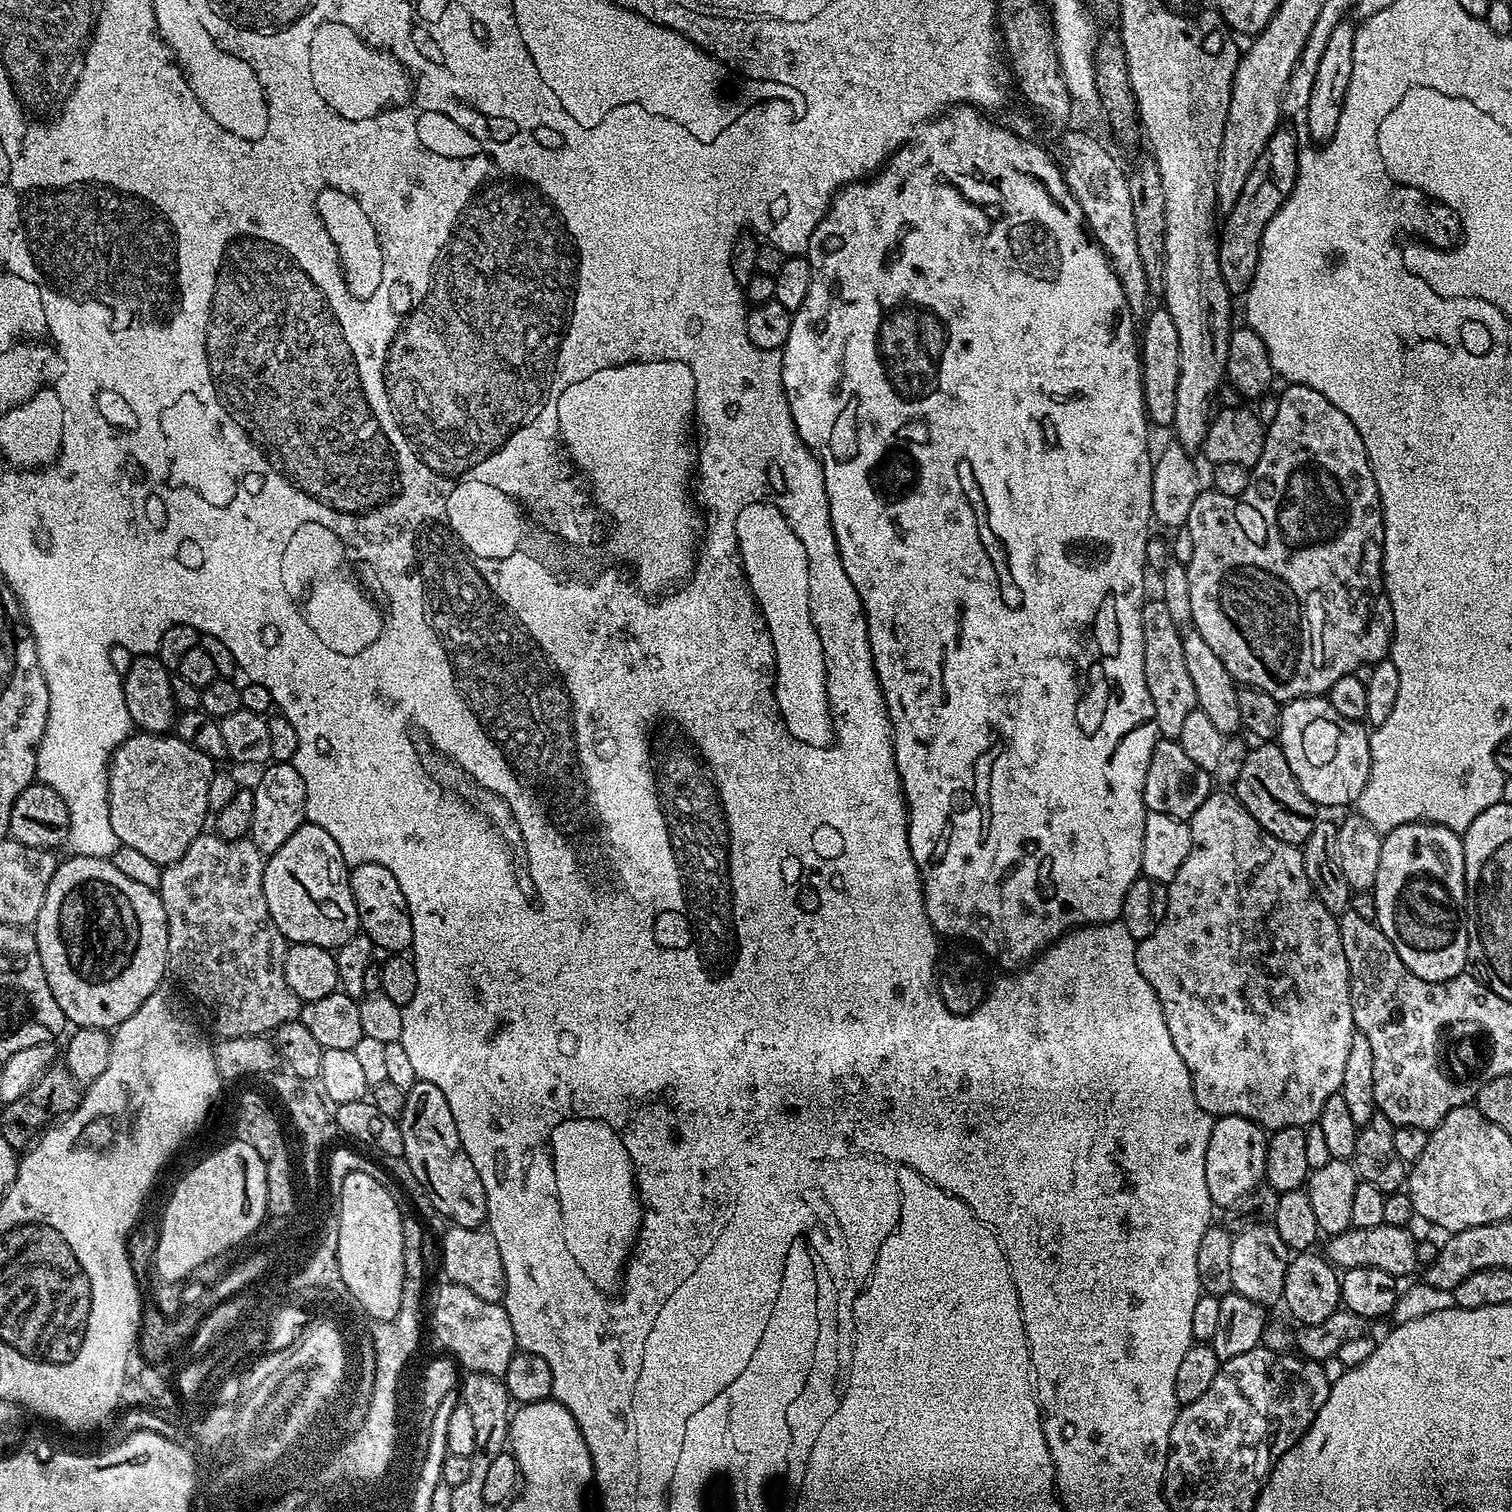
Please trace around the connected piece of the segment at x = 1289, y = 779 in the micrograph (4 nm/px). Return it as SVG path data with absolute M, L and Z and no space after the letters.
M1260 742L1255 745L1248 753L1246 762L1242 762L1242 771L1239 772L1238 778L1234 785L1234 794L1250 810L1250 814L1262 825L1274 838L1278 838L1287 844L1303 845L1306 838L1310 838L1310 830L1314 830L1318 819L1317 805L1302 794L1302 786L1298 786L1298 778L1290 770L1290 762L1286 762L1286 754L1282 754L1279 743Z

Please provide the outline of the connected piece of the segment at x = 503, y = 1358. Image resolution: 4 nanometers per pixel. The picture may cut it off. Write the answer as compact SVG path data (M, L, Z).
M451 1282L444 1285L432 1296L432 1336L445 1348L443 1350L461 1369L481 1372L482 1375L503 1377L504 1371L513 1355L518 1351L514 1338L514 1326L510 1326L510 1318L506 1314L503 1303L486 1302L486 1298L478 1298L466 1286L458 1286Z

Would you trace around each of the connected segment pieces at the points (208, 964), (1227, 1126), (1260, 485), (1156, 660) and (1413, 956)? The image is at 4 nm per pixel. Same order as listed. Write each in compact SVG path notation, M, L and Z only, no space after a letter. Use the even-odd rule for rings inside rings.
M201 834L198 838L194 838L194 842L190 842L190 846L186 850L186 854L182 854L182 858L167 865L160 874L158 891L162 906L166 910L166 922L168 923L168 972L176 975L177 982L196 999L196 1004L200 1007L205 1022L217 1032L220 1040L272 1034L275 1033L278 1026L300 1018L302 1001L298 998L298 994L294 994L294 990L290 990L284 969L290 945L284 939L282 930L278 930L278 926L274 926L274 918L270 918L270 906L266 906L266 890L262 890L265 859L265 853L260 852L258 846L254 846L254 842L250 838L227 840L215 834Z
M1221 1116L1213 1123L1206 1147L1206 1190L1210 1190L1210 1198L1217 1209L1229 1208L1242 1194L1254 1190L1264 1180L1268 1137L1265 1129L1246 1118Z
M1288 384L1285 389L1285 392L1280 396L1280 401L1276 404L1276 413L1273 414L1272 421L1270 419L1267 421L1264 434L1264 449L1258 458L1258 462L1251 469L1251 479L1248 481L1246 490L1242 490L1242 494L1237 496L1223 496L1221 492L1215 490L1201 491L1194 502L1194 506L1191 507L1186 525L1190 538L1194 538L1194 552L1186 566L1190 578L1191 627L1198 634L1202 634L1202 638L1206 638L1206 646L1210 646L1210 650L1214 650L1214 654L1218 654L1218 658L1222 658L1222 666L1226 666L1226 670L1230 670L1230 674L1237 685L1257 688L1281 702L1296 700L1299 696L1327 694L1330 686L1334 686L1334 682L1338 682L1338 678L1353 675L1355 668L1362 663L1374 665L1379 660L1385 659L1389 655L1392 646L1392 607L1388 601L1388 595L1384 593L1384 515L1380 505L1378 482L1374 482L1374 470L1370 466L1370 458L1366 454L1366 442L1362 442L1362 434L1358 434L1354 422L1350 422L1350 418L1346 418L1346 414L1342 414L1342 410L1338 410L1338 406L1330 403L1318 390L1310 390L1310 386L1305 384Z
M1162 598L1145 599L1140 613L1146 690L1150 690L1150 702L1154 702L1156 731L1163 739L1174 740L1180 737L1185 719L1196 708L1194 681L1186 670L1186 658L1182 658L1182 628L1170 618L1170 609Z
M1403 824L1383 833L1382 858L1378 858L1375 923L1393 943L1398 957L1423 980L1449 980L1465 971L1468 958L1468 921L1464 911L1466 862L1461 833L1441 824Z

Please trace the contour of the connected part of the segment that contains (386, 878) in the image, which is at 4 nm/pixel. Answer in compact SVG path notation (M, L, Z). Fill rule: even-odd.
M357 864L351 869L348 885L358 910L360 932L370 938L370 942L384 954L404 954L411 949L414 926L410 922L410 910L402 889L394 879L394 874L386 866L377 864Z

